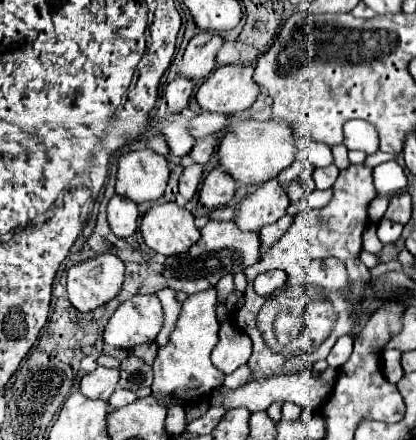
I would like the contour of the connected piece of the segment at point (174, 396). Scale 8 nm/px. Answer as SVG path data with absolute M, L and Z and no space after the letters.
M215 288L189 296L181 304L181 312L173 332L169 334L169 342L165 346L159 346L157 356L153 360L155 380L151 388L153 388L153 396L165 406L181 404L181 394L185 392L197 392L197 396L207 396L223 384L225 378L223 372L219 372L209 358L213 346L219 340L217 338L219 322L215 318L215 306L217 306Z

